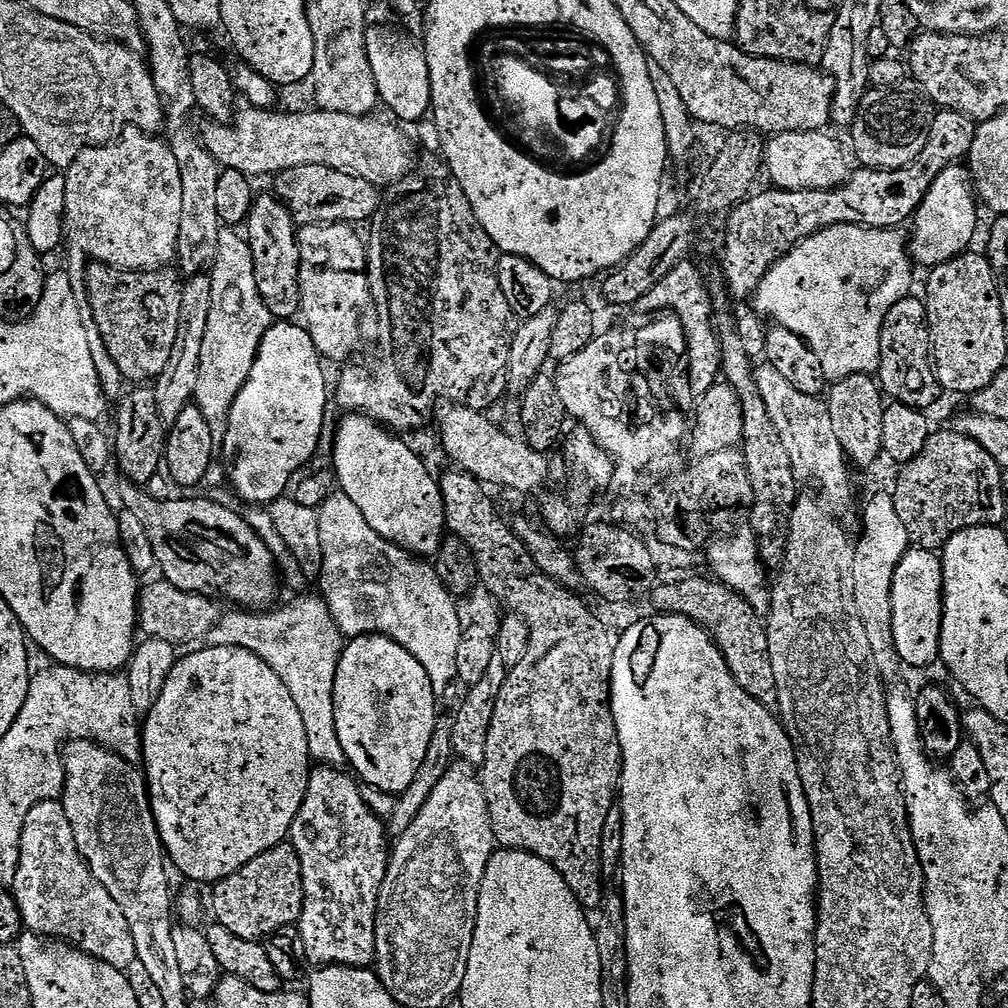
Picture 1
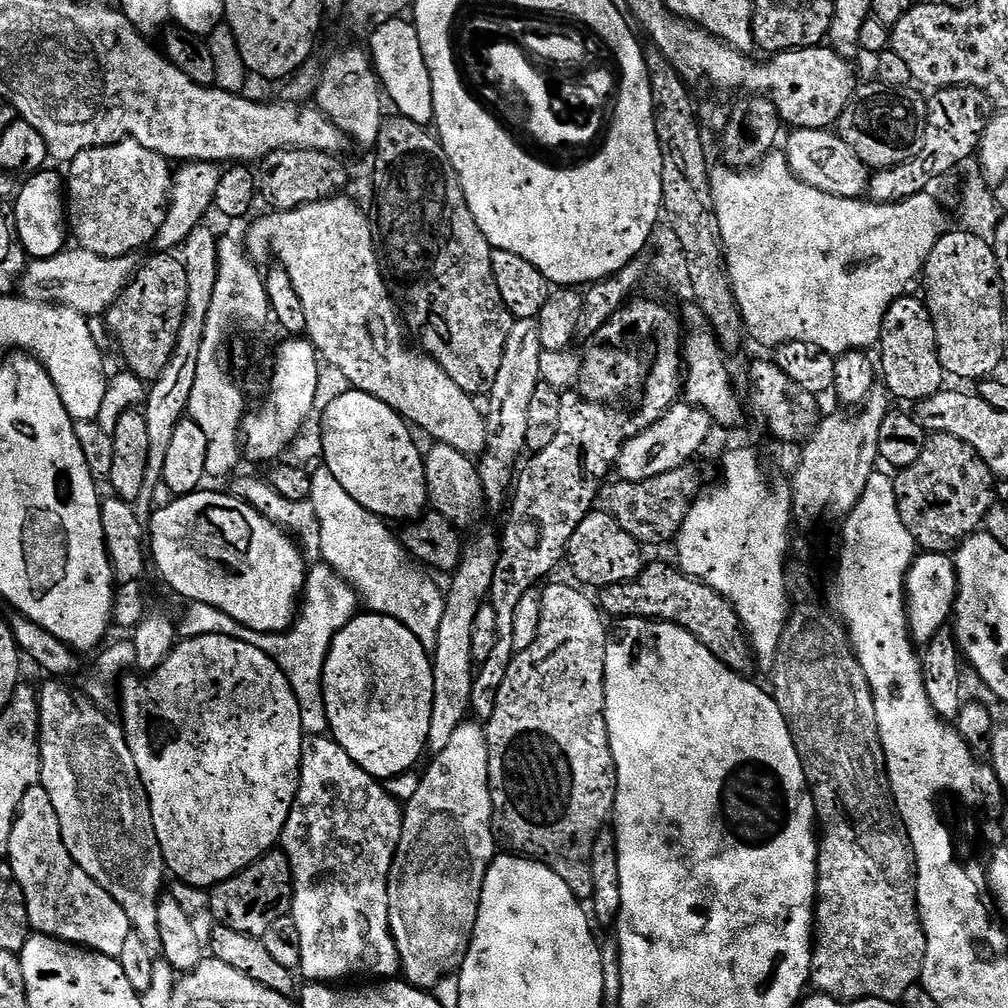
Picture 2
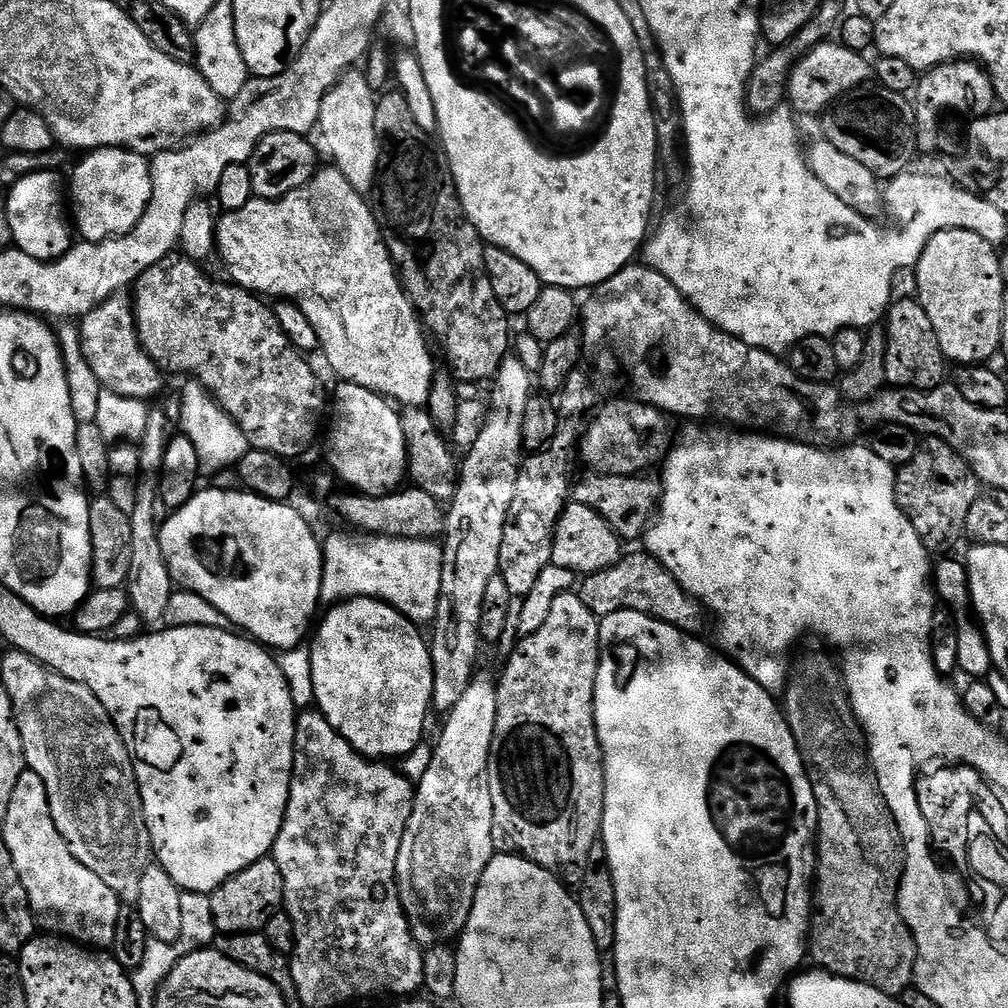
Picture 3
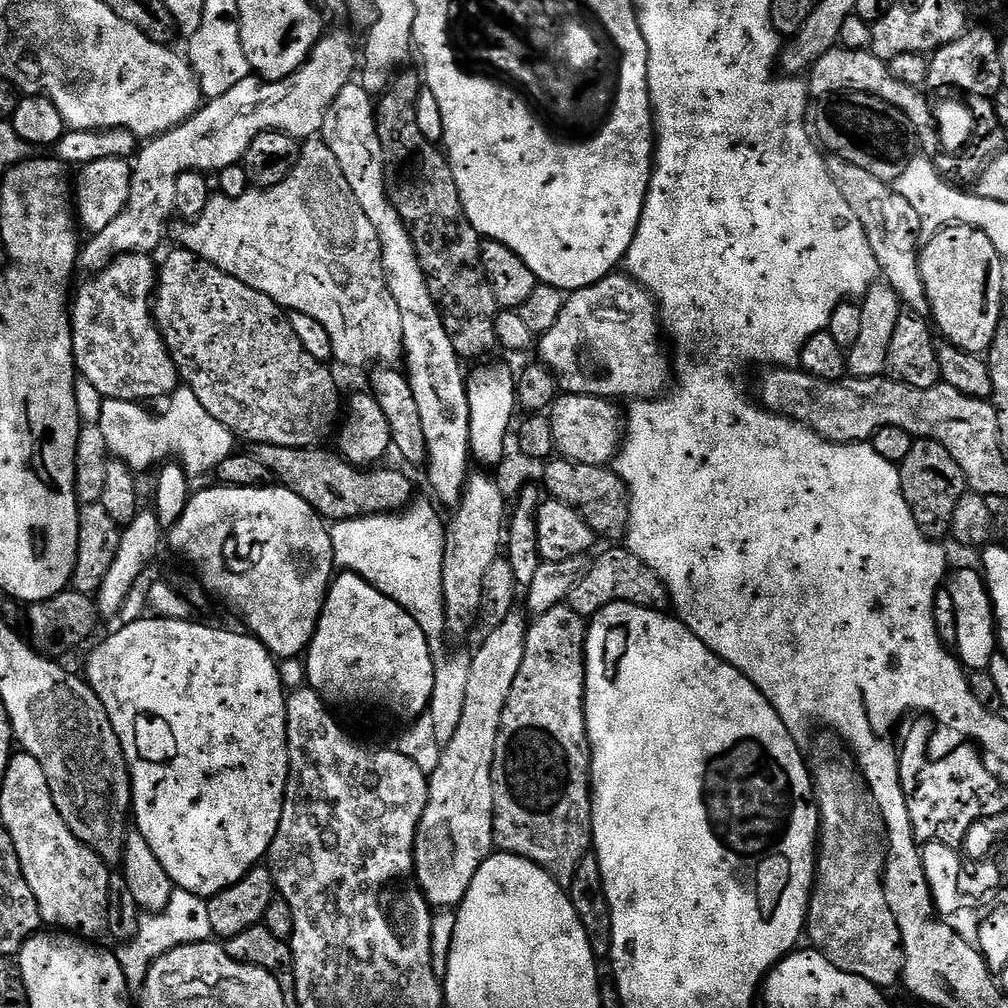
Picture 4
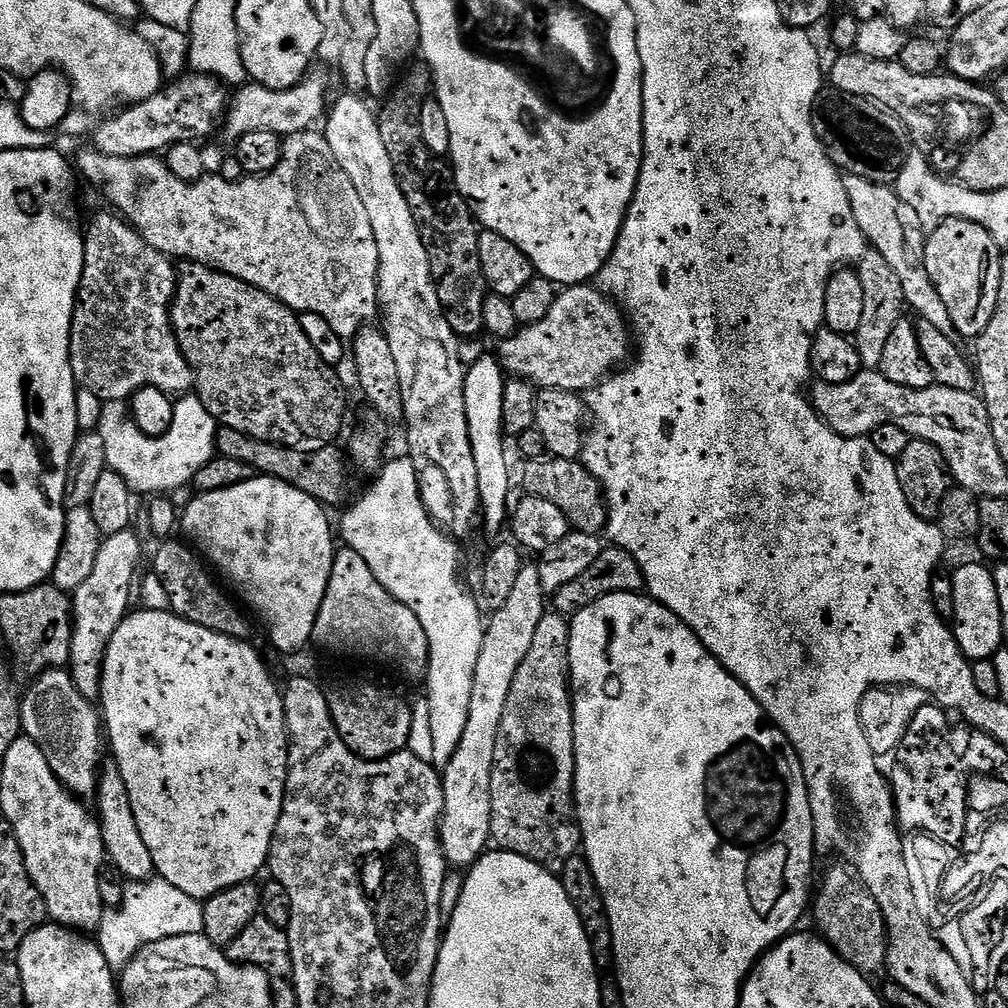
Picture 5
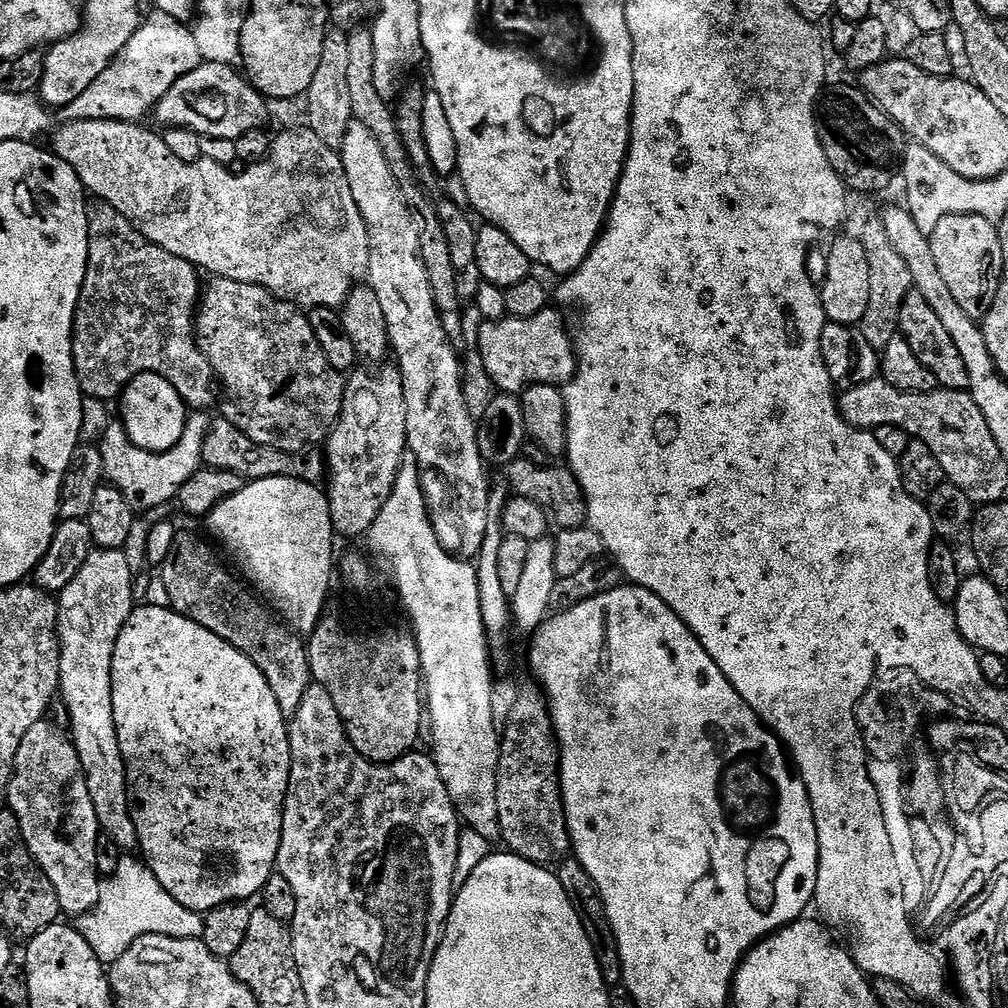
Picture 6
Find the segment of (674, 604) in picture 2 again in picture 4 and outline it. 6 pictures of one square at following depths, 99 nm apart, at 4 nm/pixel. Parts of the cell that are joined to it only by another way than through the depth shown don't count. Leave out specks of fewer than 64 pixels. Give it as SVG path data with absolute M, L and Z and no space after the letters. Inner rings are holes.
M608 546L596 561L591 561L582 582L570 590L566 603L574 610L574 614L591 618L611 604L633 604L655 612L664 612L669 607L670 597L658 574L654 574L654 570L650 570L642 558L635 556L626 546Z

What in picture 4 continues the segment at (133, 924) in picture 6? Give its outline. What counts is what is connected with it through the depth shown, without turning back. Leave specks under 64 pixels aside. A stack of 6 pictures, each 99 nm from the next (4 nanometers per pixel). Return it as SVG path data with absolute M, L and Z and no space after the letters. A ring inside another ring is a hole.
M176 888L170 902L164 907L164 911L141 915L136 937L121 947L124 949L119 949L120 965L124 971L124 977L128 979L129 989L139 990L144 985L149 966L162 954L183 944L198 944L212 939L208 900Z

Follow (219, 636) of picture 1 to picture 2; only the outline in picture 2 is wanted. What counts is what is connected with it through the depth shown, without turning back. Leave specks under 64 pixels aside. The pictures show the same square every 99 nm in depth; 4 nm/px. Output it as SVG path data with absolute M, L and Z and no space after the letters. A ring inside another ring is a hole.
M319 562L313 563L307 569L304 578L304 590L302 603L298 608L298 615L292 621L292 627L286 632L255 632L244 624L239 624L234 618L222 614L214 606L205 604L189 603L184 612L184 617L178 620L178 636L180 640L189 640L199 636L225 636L226 638L238 638L238 642L246 642L250 646L258 646L267 656L276 663L286 674L294 694L298 698L298 706L302 710L302 726L308 736L323 736L329 731L328 719L326 718L326 702L324 701L324 663L328 657L328 651L332 645L332 639L352 619L358 608L358 597L352 587L335 572L329 564Z

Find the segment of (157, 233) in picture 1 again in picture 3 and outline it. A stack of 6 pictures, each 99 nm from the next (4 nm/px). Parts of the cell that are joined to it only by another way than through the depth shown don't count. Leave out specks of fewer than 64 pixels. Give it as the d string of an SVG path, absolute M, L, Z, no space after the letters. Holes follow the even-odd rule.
M98 148L85 156L88 157L72 172L72 196L70 192L70 216L79 239L97 244L134 231L142 214L146 214L146 206L152 197L152 165L149 157L130 152L127 148Z

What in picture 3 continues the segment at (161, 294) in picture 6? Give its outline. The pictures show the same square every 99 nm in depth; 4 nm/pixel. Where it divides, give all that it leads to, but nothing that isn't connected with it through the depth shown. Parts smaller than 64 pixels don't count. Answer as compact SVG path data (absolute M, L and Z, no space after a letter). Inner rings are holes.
M117 294L102 302L79 321L78 327L84 357L86 362L90 362L90 370L94 370L94 378L98 378L103 391L148 402L151 401L151 396L156 396L163 390L165 373L150 358L150 354L146 354L146 350L140 344L140 335L136 333L136 313L131 295Z

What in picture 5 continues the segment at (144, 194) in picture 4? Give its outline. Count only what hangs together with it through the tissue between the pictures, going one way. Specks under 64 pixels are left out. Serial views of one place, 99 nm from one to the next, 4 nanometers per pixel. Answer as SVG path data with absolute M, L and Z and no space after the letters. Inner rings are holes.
M309 71L304 79L300 80L293 88L286 90L263 88L255 82L245 83L237 91L241 92L237 96L231 97L226 109L226 119L222 124L222 132L224 128L225 134L230 138L229 141L235 142L254 130L266 130L283 138L292 136L296 132L309 131L313 126L319 125L326 112L324 99L328 96L328 80L322 73L316 71Z

